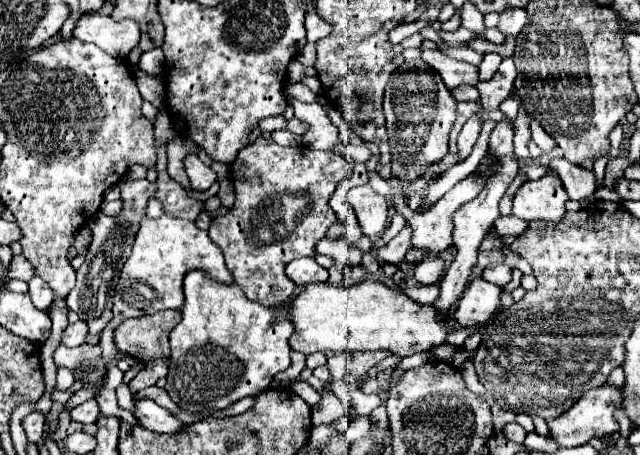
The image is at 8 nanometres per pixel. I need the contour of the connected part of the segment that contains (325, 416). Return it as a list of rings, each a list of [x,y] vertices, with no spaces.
[[[310,376],[310,378],[308,378],[308,384],[322,396],[320,408],[312,412],[312,422],[314,422],[314,426],[316,426],[316,424],[322,424],[322,422],[330,422],[330,420],[342,418],[342,416],[348,414],[346,406],[336,398],[336,394],[332,394],[332,392],[328,390],[328,386],[326,386],[322,380],[318,380],[316,376]]]

